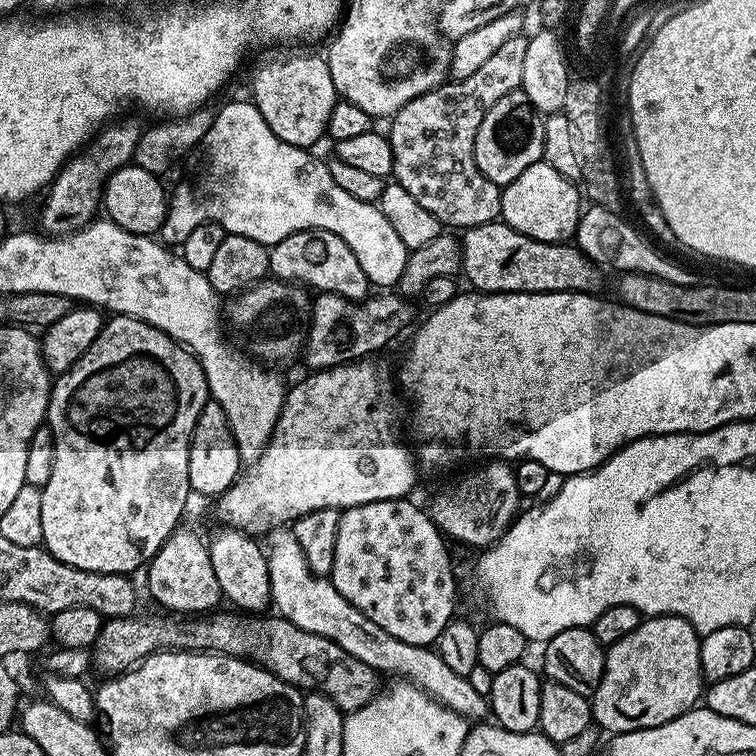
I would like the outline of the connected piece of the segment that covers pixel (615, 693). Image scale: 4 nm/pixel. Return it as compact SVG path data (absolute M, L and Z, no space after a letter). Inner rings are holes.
M649 616L641 619L638 630L607 645L602 682L598 682L598 690L590 698L593 721L597 725L601 724L608 734L619 734L662 726L697 707L706 688L700 657L701 639L694 626L690 626L690 622L681 616Z

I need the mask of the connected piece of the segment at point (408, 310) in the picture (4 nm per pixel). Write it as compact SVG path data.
M333 292L319 293L310 304L308 335L304 337L302 360L309 364L309 369L323 370L337 368L339 364L350 364L371 357L373 355L371 352L386 347L411 322L412 308L408 304L411 303L399 294L372 294L363 302L353 303L353 301L342 298Z

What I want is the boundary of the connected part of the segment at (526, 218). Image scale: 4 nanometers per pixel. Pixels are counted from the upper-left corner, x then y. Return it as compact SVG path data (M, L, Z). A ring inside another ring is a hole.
M541 162L522 170L522 174L518 174L518 178L514 178L514 182L503 185L500 193L500 214L503 223L509 224L511 228L530 238L551 244L563 244L575 237L582 211L580 200L582 201L581 189L573 181L558 174L558 170L554 170L554 166Z

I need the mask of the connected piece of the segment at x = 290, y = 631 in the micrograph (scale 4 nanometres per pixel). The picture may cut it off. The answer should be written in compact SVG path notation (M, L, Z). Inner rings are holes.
M137 614L135 616L123 616L117 620L105 619L104 628L98 634L96 643L90 652L91 663L94 665L95 671L97 668L100 672L108 672L104 674L119 674L127 672L129 668L135 668L141 660L145 660L152 653L165 650L209 651L213 654L238 656L259 664L261 668L268 669L278 678L282 678L282 682L292 684L295 688L326 694L346 714L354 710L362 710L362 706L366 706L372 701L381 687L381 677L376 669L366 666L366 662L358 662L358 658L354 658L354 654L346 654L346 650L342 650L342 646L330 642L330 638L322 638L318 634L302 630L279 615L272 614L269 620L264 621L256 618L253 619L256 620L254 622L248 621L251 620L248 618L238 617L244 619L240 620L234 616L216 615L220 614L198 618L195 619L198 621L190 624L180 621L183 619L169 618L167 615L164 617Z

